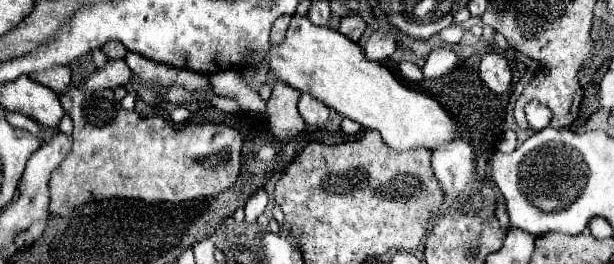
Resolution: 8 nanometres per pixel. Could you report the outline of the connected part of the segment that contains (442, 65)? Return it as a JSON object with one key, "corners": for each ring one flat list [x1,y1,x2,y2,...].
{"corners":[[434,49,430,51,428,59,426,59,426,65,422,67,422,73,424,77,428,79,434,79,434,77,442,77,444,73,448,73,456,63,456,55,448,49]]}

